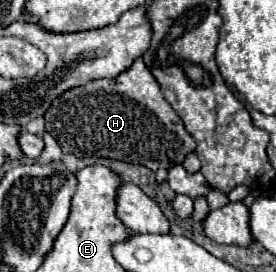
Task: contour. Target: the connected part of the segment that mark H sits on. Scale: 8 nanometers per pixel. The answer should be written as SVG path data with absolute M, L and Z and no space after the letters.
M135 58L135 62L117 78L91 80L85 86L71 88L61 96L57 96L53 106L45 112L45 130L57 140L63 154L73 154L77 158L97 156L97 158L123 160L141 164L153 172L157 168L171 168L173 164L181 164L183 158L195 150L195 140L187 134L181 118L163 98L157 80L147 70L141 58Z

